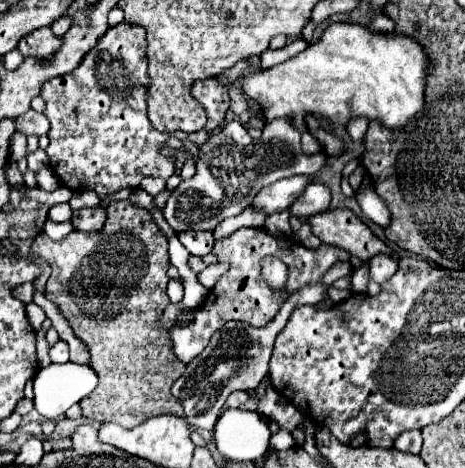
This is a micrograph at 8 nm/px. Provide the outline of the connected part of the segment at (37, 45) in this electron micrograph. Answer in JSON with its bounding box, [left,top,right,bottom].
[18,27,62,57]

